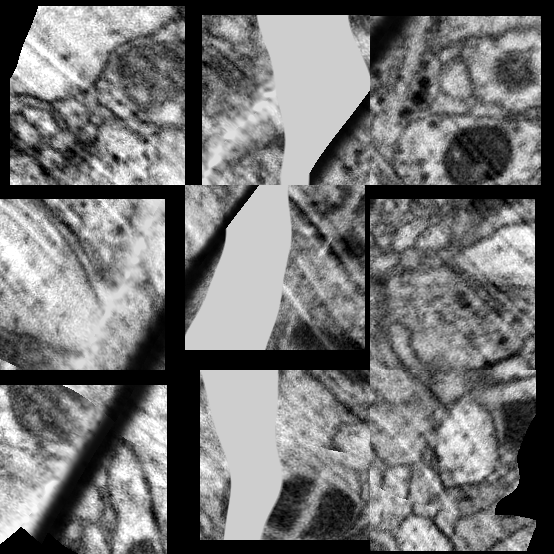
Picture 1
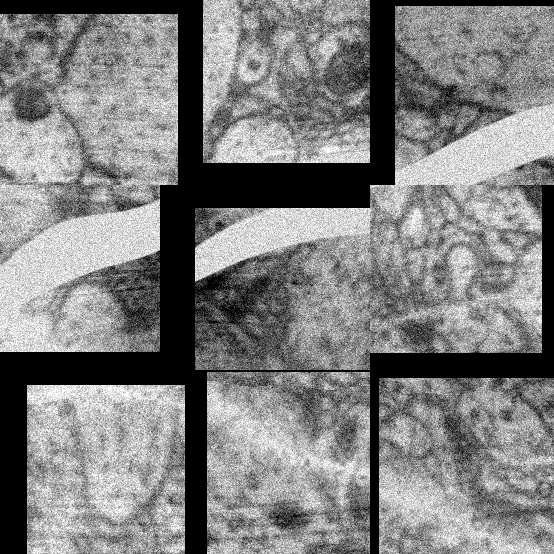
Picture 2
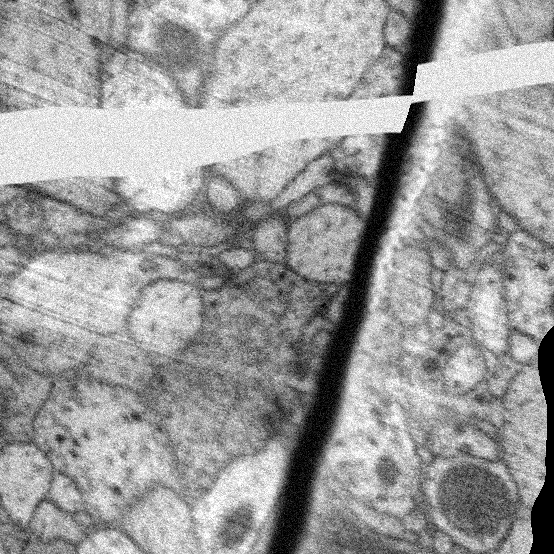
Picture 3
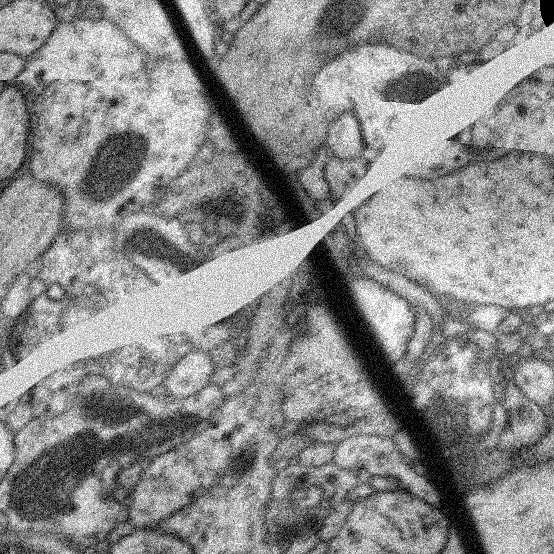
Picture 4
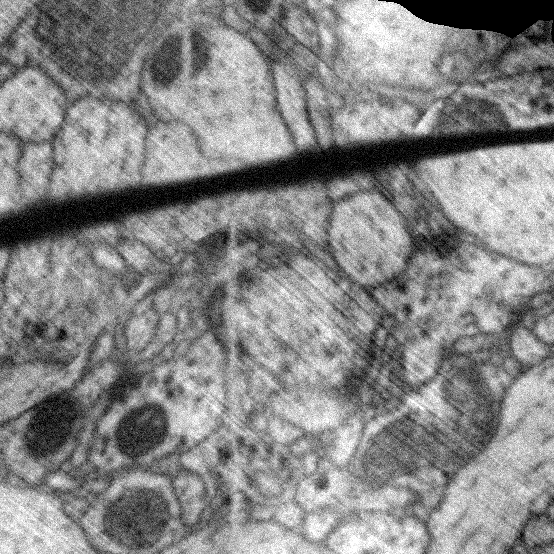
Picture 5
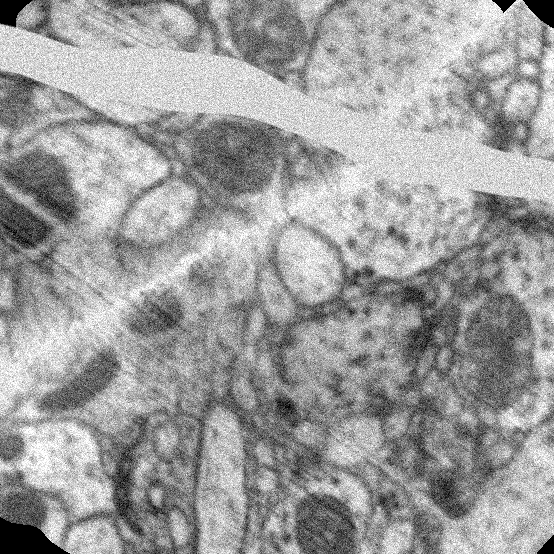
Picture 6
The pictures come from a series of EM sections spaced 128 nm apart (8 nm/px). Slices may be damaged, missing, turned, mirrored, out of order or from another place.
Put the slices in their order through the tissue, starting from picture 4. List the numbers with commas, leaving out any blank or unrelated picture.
4, 2, 3, 5, 1, 6

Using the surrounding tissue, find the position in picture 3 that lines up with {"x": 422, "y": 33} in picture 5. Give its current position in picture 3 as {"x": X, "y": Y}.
{"x": 47, "y": 23}

